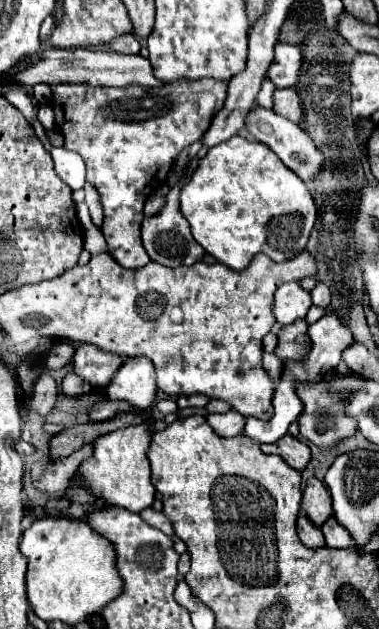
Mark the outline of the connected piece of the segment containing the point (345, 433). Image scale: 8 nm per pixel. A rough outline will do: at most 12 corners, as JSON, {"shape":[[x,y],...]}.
{"shape":[[350,369],[298,385],[300,437],[322,449],[354,437],[346,399],[362,377]]}

